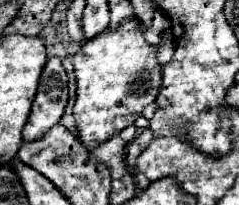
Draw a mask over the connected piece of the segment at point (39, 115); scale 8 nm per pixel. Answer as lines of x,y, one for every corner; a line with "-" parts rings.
49,57
39,77
39,89
31,107
31,115
23,129
23,141
41,137
53,127
67,105
67,73
59,57

